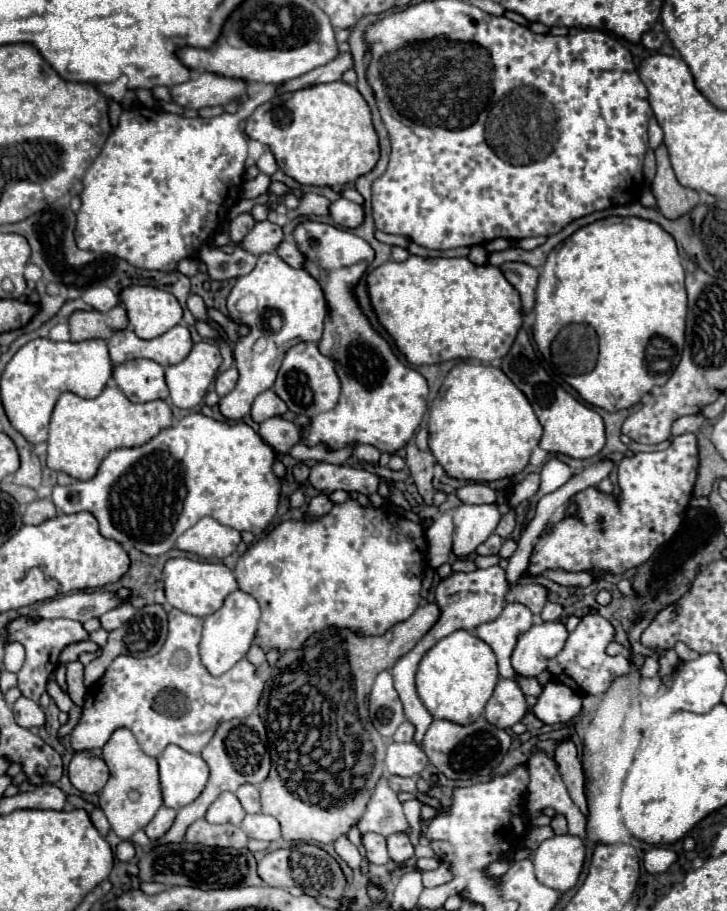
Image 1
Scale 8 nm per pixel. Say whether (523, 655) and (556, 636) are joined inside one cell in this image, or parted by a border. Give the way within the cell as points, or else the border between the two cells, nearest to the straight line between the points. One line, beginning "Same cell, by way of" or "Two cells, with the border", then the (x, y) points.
Same cell, by way of (537, 642)

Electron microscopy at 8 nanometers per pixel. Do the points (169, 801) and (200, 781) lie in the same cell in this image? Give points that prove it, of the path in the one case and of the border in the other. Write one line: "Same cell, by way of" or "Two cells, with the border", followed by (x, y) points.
Same cell, by way of (184, 790)

